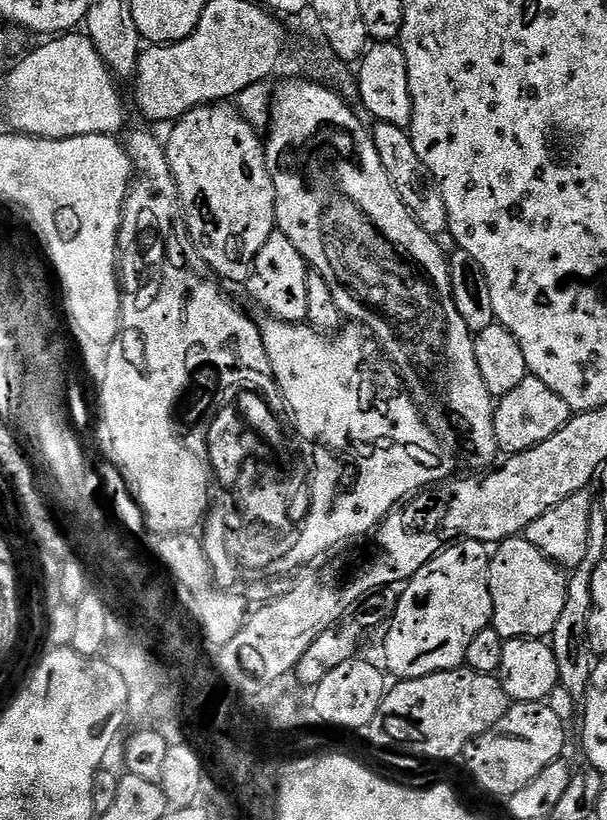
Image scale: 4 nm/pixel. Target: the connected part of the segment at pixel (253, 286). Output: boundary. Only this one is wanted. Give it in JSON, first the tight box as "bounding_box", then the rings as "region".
{"bounding_box":[246,231,310,324],"region":[[[275,231],[266,238],[266,246],[258,250],[252,263],[252,276],[246,282],[246,289],[268,311],[269,317],[288,320],[291,324],[302,324],[308,319],[306,314],[306,278],[310,269],[308,263],[294,250],[294,242],[286,234]]]}

